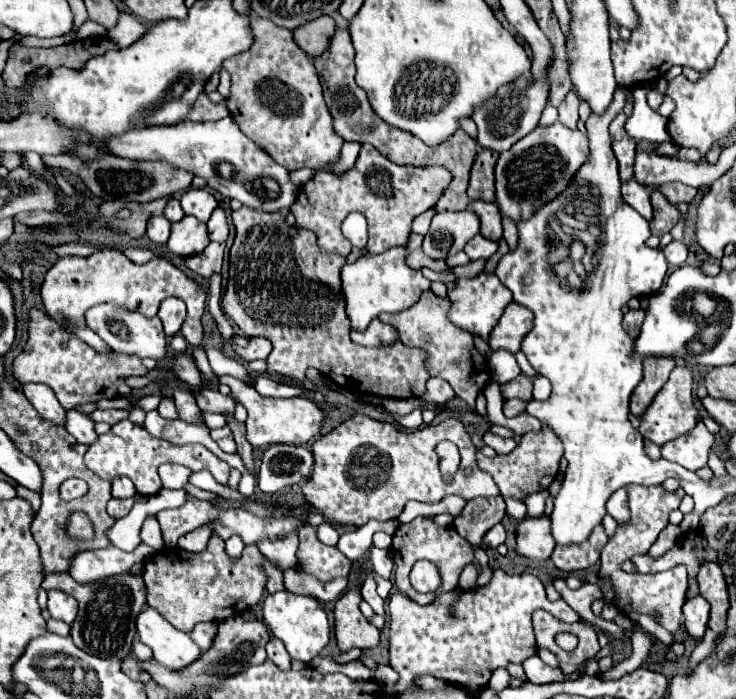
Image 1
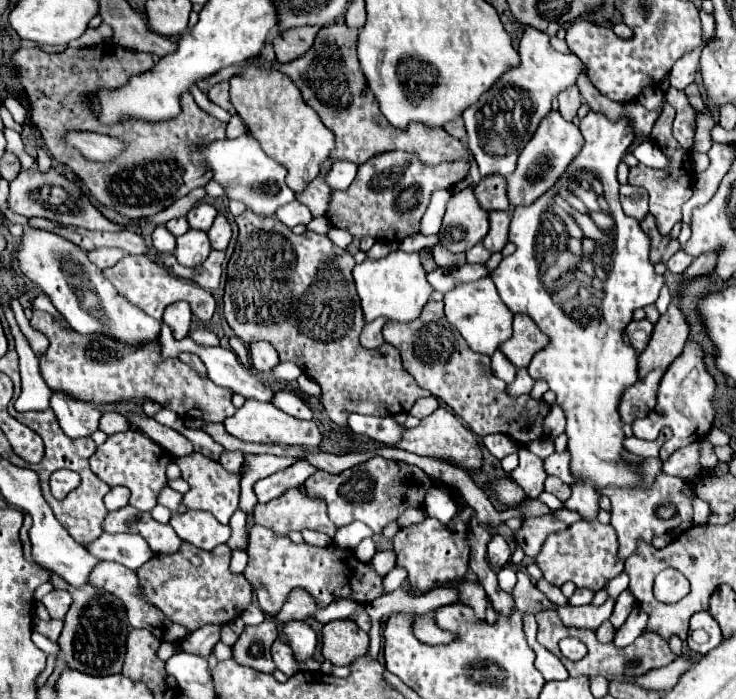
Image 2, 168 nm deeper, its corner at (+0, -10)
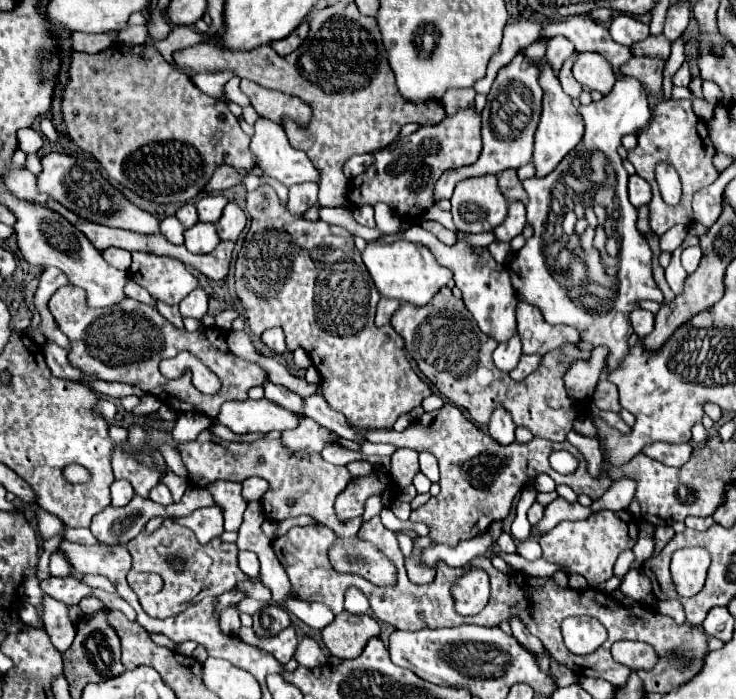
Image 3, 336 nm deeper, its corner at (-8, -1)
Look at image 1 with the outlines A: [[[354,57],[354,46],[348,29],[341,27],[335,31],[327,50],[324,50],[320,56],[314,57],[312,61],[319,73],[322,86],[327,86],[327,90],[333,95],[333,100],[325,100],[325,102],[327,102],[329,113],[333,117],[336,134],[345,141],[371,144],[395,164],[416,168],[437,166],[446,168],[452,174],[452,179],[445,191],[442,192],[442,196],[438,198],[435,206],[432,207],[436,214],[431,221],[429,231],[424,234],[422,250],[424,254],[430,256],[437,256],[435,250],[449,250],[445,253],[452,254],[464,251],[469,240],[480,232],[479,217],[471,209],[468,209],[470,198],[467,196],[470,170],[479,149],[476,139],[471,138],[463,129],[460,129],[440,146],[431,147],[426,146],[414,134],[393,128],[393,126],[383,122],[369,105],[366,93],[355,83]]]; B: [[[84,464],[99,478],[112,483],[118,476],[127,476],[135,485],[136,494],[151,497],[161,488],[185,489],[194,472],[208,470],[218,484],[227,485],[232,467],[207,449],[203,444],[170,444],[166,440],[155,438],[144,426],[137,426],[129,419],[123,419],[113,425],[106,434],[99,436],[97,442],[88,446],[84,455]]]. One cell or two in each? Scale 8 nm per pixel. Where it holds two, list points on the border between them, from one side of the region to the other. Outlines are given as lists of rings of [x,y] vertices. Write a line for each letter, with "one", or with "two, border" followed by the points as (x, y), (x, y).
A: two, border (467, 209), (451, 211), (436, 213)
B: two, border (193, 472), (188, 467), (177, 462), (164, 462), (157, 469), (162, 486)

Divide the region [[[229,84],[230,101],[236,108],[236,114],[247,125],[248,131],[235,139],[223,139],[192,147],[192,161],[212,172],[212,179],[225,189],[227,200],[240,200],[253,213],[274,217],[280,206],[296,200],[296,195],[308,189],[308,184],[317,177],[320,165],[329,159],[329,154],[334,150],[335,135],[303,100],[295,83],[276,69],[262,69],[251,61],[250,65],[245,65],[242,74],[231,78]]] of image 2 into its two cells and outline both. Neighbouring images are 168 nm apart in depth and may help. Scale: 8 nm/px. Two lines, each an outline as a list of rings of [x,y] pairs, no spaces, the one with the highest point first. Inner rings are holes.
[[[251,61],[250,65],[245,65],[242,74],[231,78],[229,84],[230,101],[249,133],[260,142],[261,149],[269,157],[285,166],[285,183],[293,194],[304,192],[319,174],[320,165],[329,159],[329,154],[334,150],[333,132],[303,100],[295,83],[276,69],[262,69]]]
[[[249,131],[235,139],[223,139],[192,147],[190,155],[196,165],[202,165],[212,172],[212,179],[225,189],[227,200],[240,200],[255,214],[274,217],[280,206],[296,200],[296,195],[285,183],[285,166],[269,157]]]

